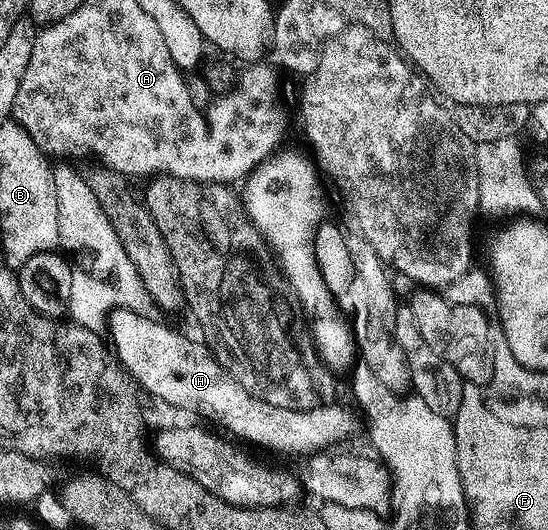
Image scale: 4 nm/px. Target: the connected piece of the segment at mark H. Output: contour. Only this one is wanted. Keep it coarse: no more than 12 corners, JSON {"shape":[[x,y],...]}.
{"shape":[[133,308],[107,321],[155,399],[246,445],[308,458],[358,413],[287,410],[231,378],[204,339]]}

